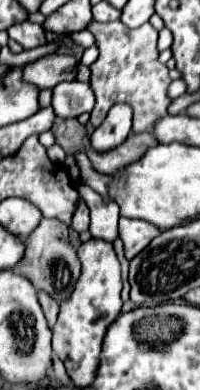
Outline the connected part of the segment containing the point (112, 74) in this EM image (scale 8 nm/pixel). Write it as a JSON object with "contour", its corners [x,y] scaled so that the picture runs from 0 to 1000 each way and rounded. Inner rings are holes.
{"contour":[[[450,56],[440,77],[480,97],[480,118],[500,128],[500,144],[480,164],[450,169],[460,195],[450,195],[450,221],[480,241],[480,272],[450,292],[450,313],[470,323],[500,323],[510,308],[530,303],[540,282],[570,267],[640,267],[670,287],[670,338],[760,338],[780,313],[820,297],[840,297],[840,221],[860,210],[850,179],[830,164],[790,159],[790,77],[730,56],[690,77],[640,77],[620,67],[590,67],[590,56]]]}

